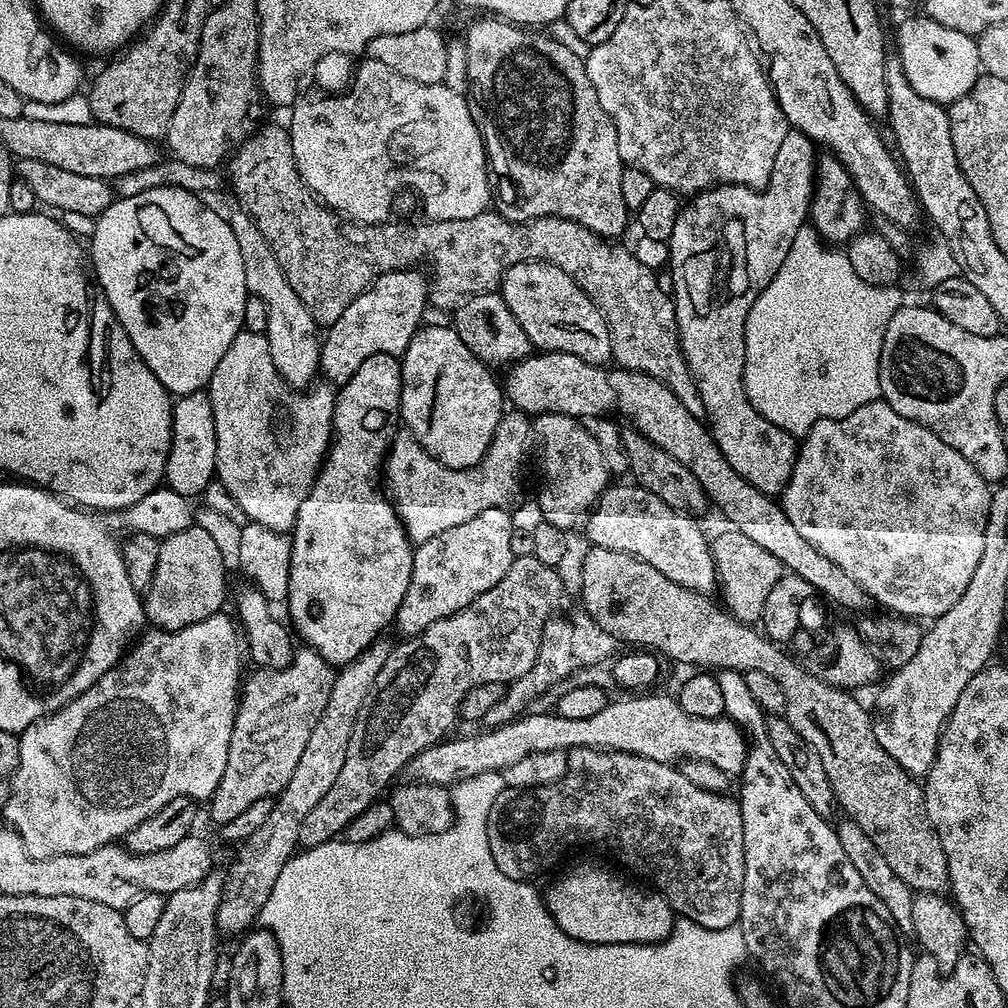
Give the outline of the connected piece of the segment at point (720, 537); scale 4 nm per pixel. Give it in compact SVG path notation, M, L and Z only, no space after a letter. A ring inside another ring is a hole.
M729 527L727 531L718 533L716 537L713 535L710 540L718 584L722 592L724 588L723 603L736 620L743 624L755 625L766 606L766 597L769 596L770 589L773 588L774 582L778 582L778 578L786 574L786 570L782 562L778 562L778 558L770 554L770 550L758 546L758 542L746 538L746 534L734 527Z

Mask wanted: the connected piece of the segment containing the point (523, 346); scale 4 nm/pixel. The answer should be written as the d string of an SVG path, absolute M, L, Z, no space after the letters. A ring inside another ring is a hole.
M493 290L472 296L457 306L453 316L456 317L450 320L451 327L455 328L458 338L462 338L462 342L466 342L468 349L483 364L511 366L517 364L519 360L533 355L534 349L530 338L526 338L526 330L522 330L522 326L518 326L518 320L514 318L514 314L510 314L510 308L506 306L499 291Z

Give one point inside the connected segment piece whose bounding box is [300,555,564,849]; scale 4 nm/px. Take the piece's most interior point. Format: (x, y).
(415, 701)

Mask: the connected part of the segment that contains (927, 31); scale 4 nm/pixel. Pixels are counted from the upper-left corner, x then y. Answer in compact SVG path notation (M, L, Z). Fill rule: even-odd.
M923 14L901 22L896 32L896 48L906 82L910 82L922 98L930 98L945 106L969 92L982 74L976 40L958 30L950 30L950 26L941 26Z

